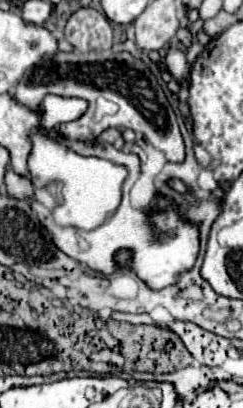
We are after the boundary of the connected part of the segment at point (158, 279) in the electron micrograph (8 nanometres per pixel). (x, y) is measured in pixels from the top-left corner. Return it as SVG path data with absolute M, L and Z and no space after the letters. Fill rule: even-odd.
M57 136L57 138L61 138L61 142L65 142L65 146L69 146L71 150L77 150L77 154L107 158L107 160L111 160L111 162L115 162L115 164L127 166L129 176L127 176L127 180L125 180L125 184L123 184L123 200L121 200L119 208L115 210L115 214L113 214L111 218L107 218L101 226L97 226L97 228L93 228L93 230L63 228L63 226L59 226L59 224L55 224L53 214L51 214L49 208L45 208L43 204L39 204L37 200L31 200L31 210L37 214L41 226L45 226L45 230L49 230L49 234L51 234L51 238L53 238L53 244L55 244L61 252L65 252L69 258L73 258L73 260L77 260L77 262L83 262L83 264L87 264L87 268L91 268L93 272L101 272L101 274L105 274L105 276L109 276L109 274L113 274L113 272L117 272L117 270L121 268L121 266L117 266L117 262L115 262L115 254L117 254L119 250L129 250L129 252L131 252L129 270L135 272L151 290L159 290L159 288L177 284L179 276L181 276L183 272L189 272L189 270L195 266L195 260L197 260L197 256L199 256L199 224L181 218L179 206L177 206L171 198L161 196L161 194L157 194L157 192L155 192L153 200L149 202L147 210L145 210L145 208L139 208L139 210L131 208L131 204L129 204L129 190L131 190L131 184L135 184L135 180L139 178L139 172L141 172L141 164L139 164L139 156L137 156L137 154L117 150L115 146L105 144L105 142L99 142L99 140L81 142L81 140L67 140L67 138L63 138L63 136Z

